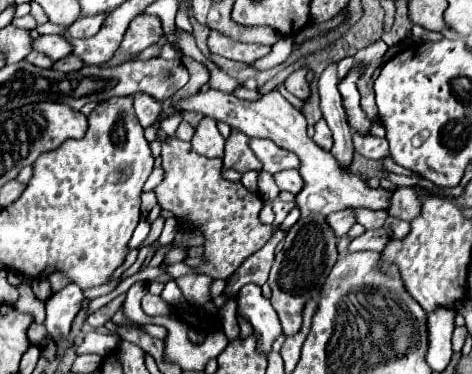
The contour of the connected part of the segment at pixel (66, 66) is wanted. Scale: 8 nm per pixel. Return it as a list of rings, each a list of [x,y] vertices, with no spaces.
[[[68,56],[68,58],[62,58],[58,62],[54,62],[54,70],[60,70],[60,72],[76,72],[84,66],[84,62],[78,58],[78,56]]]

